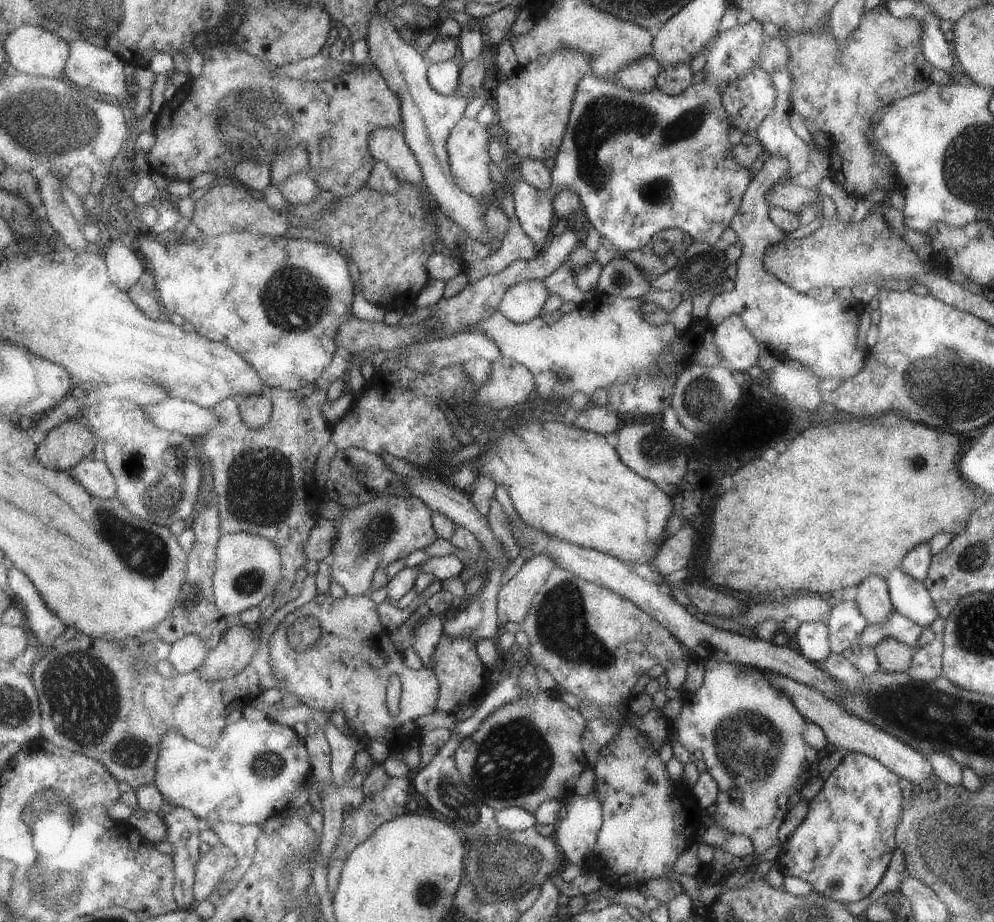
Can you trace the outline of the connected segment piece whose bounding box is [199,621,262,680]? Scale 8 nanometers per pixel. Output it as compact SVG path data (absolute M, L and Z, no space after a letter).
M235 621L200 666L202 677L223 680L239 674L252 663L261 642L259 634Z

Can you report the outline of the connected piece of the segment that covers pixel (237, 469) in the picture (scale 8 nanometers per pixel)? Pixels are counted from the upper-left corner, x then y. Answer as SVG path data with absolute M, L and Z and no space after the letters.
M341 347L331 366L313 384L296 391L271 389L272 419L260 429L245 424L239 400L224 400L225 404L215 407L214 415L220 423L200 437L202 447L198 454L213 472L213 490L221 498L222 536L245 531L275 541L284 558L284 576L277 590L281 595L293 588L297 570L307 562L305 545L321 518L321 490L315 481L315 464L321 450L332 440L332 426L323 414L328 403L327 390L335 380L343 378L357 357L350 348Z

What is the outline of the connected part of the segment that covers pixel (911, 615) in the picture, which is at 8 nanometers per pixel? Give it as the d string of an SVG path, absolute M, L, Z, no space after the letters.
M895 567L885 578L891 606L919 626L929 627L938 616L933 601L923 583L910 579Z

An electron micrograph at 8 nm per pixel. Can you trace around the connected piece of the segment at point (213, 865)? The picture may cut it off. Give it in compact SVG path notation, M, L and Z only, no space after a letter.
M221 842L201 853L196 866L194 897L197 901L209 900L222 878L238 863L236 854Z

